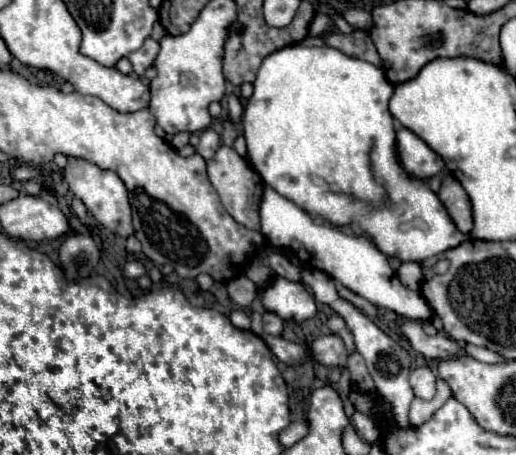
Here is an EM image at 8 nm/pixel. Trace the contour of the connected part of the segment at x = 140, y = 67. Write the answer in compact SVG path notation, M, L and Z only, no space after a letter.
M146 38L144 46L142 46L140 50L128 54L128 60L132 62L134 72L136 72L138 76L142 76L144 70L146 70L148 66L152 66L152 62L154 62L154 58L156 58L156 54L158 54L158 46L160 46L160 44L158 44L154 38Z

